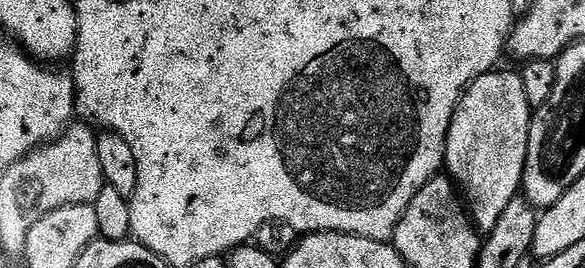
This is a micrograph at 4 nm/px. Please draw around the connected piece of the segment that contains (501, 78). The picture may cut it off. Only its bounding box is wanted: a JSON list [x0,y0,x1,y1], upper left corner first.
[445,69,533,232]

